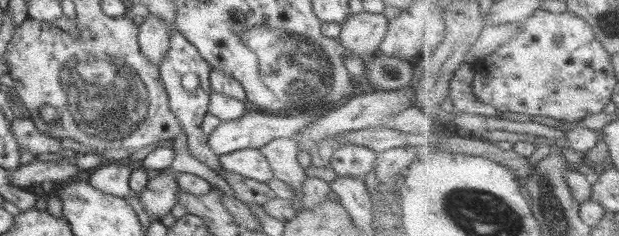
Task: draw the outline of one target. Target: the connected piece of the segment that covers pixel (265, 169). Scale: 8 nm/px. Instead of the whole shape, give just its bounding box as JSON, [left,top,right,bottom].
[219,148,274,183]

